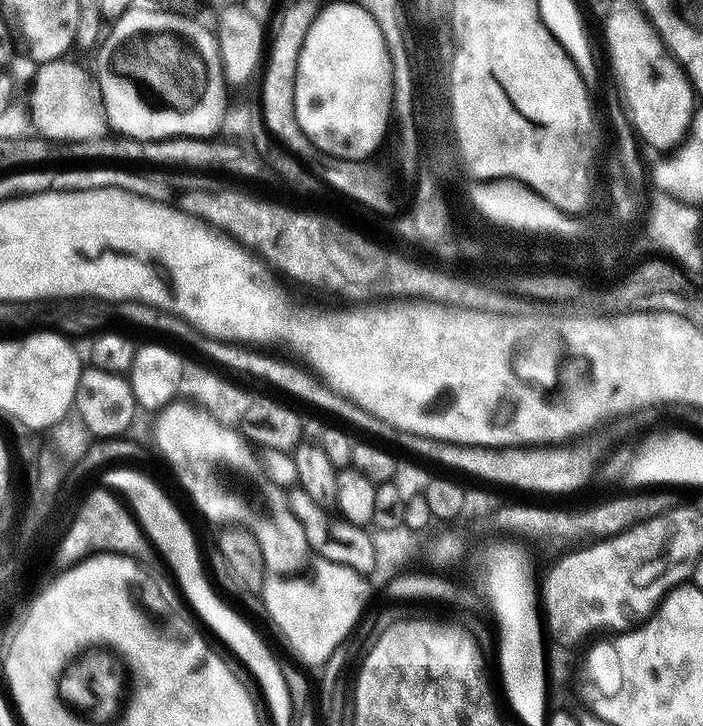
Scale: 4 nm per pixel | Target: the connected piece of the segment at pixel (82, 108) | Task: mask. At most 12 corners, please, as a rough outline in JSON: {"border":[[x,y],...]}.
{"border":[[71,59],[45,60],[28,108],[45,140],[109,131],[93,81]]}

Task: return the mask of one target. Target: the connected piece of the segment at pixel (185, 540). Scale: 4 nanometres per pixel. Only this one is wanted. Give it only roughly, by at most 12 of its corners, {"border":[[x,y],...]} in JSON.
{"border":[[109,467],[119,494],[172,567],[183,599],[225,649],[246,658],[252,626],[212,589],[191,526],[135,467]]}

